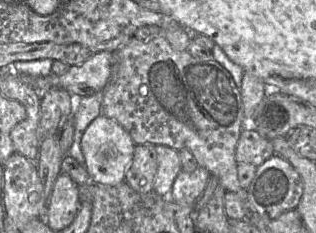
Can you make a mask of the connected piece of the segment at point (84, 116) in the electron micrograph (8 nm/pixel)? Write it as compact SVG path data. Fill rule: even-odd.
M100 91L90 96L72 96L74 135L68 155L84 165L85 159L81 150L81 138L88 125L101 114L103 92Z

